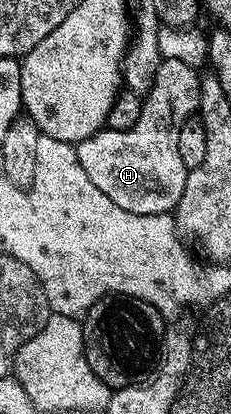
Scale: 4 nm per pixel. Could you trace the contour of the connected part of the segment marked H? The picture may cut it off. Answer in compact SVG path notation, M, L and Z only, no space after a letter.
M177 58L160 59L159 68L153 78L153 86L146 96L142 97L141 118L129 130L113 130L104 127L94 132L89 138L80 140L74 145L77 162L81 162L81 170L89 174L89 180L97 190L101 190L121 210L129 210L129 214L141 214L148 218L158 218L174 213L177 202L181 202L181 194L185 194L185 182L189 169L181 162L181 150L177 150L177 134L179 128L191 116L196 115L199 106L200 69L194 64L186 64Z

